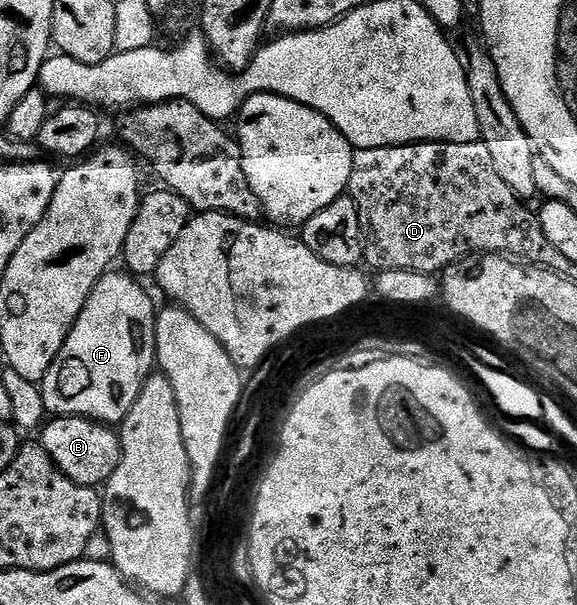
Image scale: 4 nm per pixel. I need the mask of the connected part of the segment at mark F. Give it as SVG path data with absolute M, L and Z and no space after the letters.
M115 270L99 278L61 353L45 373L41 384L43 400L52 416L76 415L108 425L122 424L145 381L156 370L157 306L138 278Z

